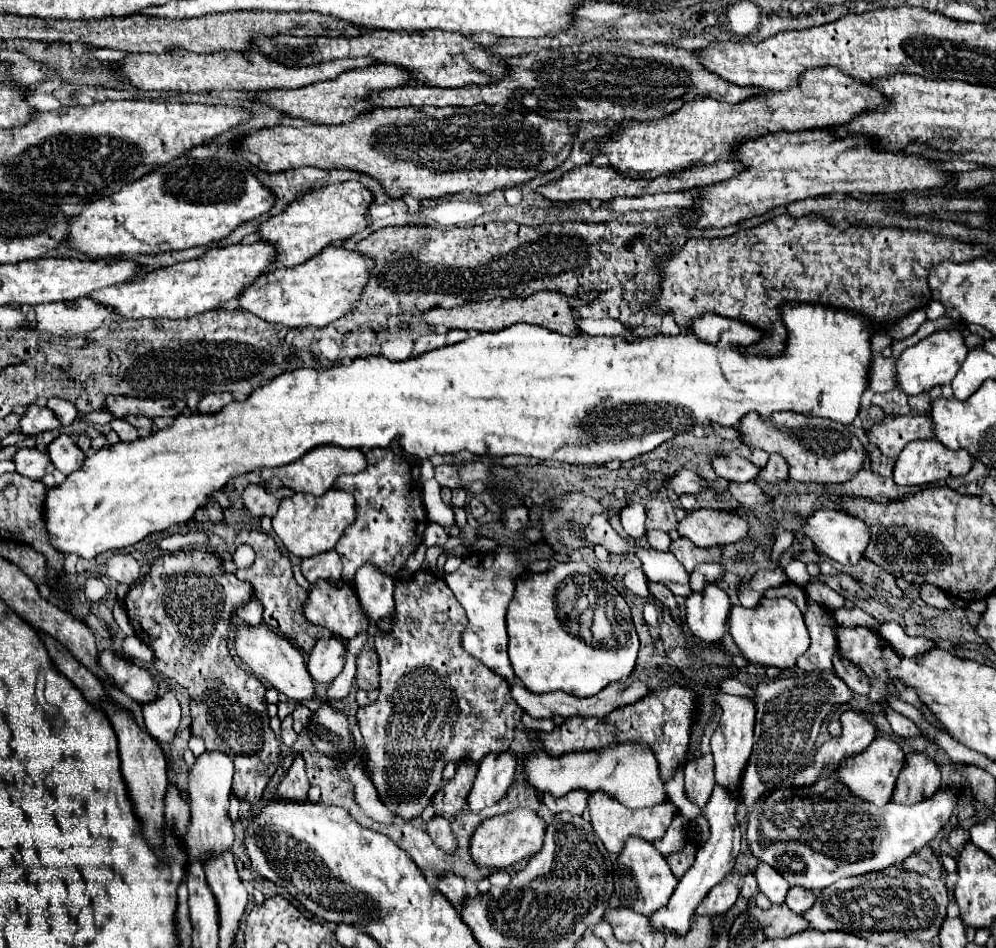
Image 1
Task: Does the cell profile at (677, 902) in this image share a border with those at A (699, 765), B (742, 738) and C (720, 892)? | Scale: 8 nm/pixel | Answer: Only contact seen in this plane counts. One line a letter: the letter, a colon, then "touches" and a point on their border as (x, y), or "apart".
A: touches (710, 796)
B: touches (726, 788)
C: touches (707, 894)

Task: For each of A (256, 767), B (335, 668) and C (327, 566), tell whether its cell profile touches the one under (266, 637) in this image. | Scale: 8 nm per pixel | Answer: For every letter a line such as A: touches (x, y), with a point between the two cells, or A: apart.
A: touches (251, 671)
B: touches (309, 673)
C: apart

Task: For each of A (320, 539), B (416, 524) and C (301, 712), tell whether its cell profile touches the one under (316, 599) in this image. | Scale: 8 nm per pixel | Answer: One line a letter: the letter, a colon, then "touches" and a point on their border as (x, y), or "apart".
A: apart
B: touches (346, 582)
C: apart

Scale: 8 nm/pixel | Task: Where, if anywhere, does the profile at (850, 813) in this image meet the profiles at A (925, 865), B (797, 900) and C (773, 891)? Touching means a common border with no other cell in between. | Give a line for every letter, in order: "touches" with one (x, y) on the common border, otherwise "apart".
A: touches (913, 852)
B: touches (805, 887)
C: touches (777, 871)

